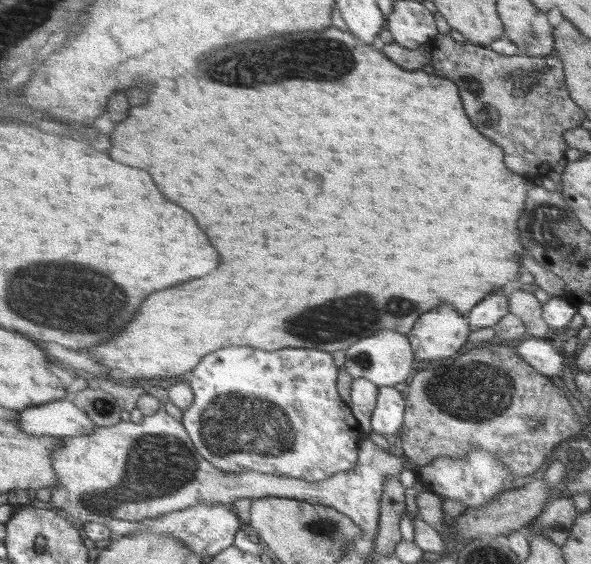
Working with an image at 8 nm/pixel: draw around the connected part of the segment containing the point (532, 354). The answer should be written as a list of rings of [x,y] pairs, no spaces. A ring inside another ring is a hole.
[[[528,336],[514,344],[516,352],[520,353],[520,356],[540,374],[552,378],[561,377],[567,365],[566,358],[561,350],[551,344],[551,341]]]

